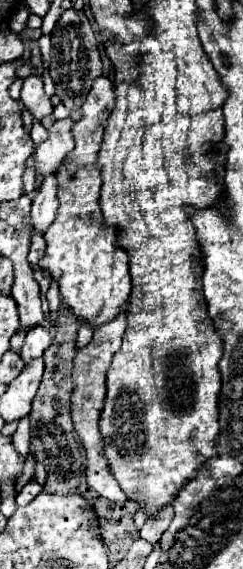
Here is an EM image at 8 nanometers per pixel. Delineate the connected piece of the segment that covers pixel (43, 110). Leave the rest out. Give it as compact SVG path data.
M36 74L24 78L24 86L22 86L22 92L20 92L20 100L32 112L32 116L36 116L38 120L42 120L44 116L50 116L52 114L50 98L44 94L42 80Z

